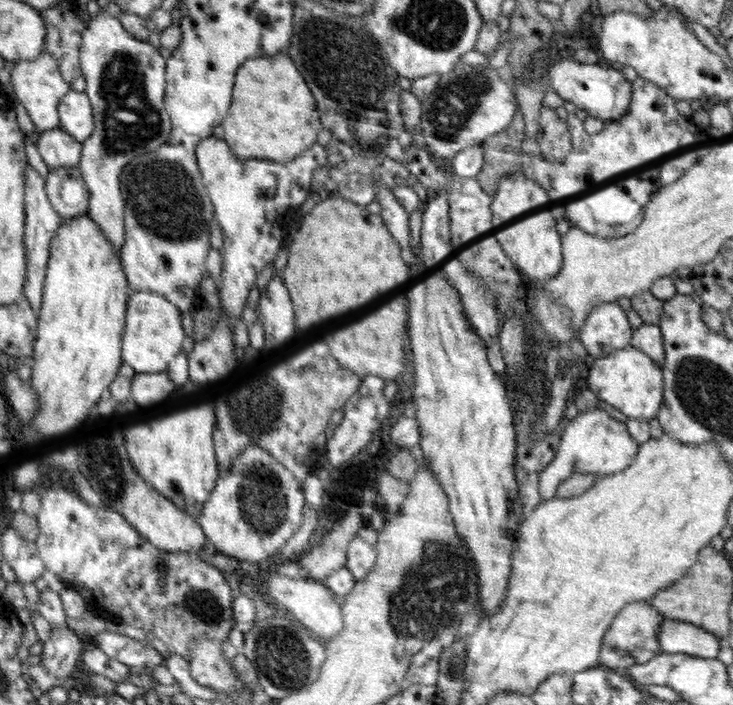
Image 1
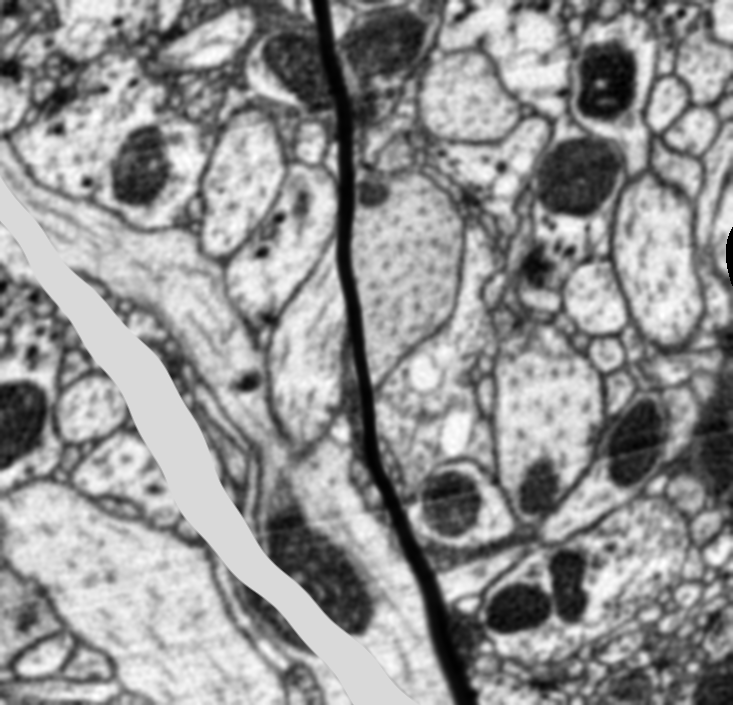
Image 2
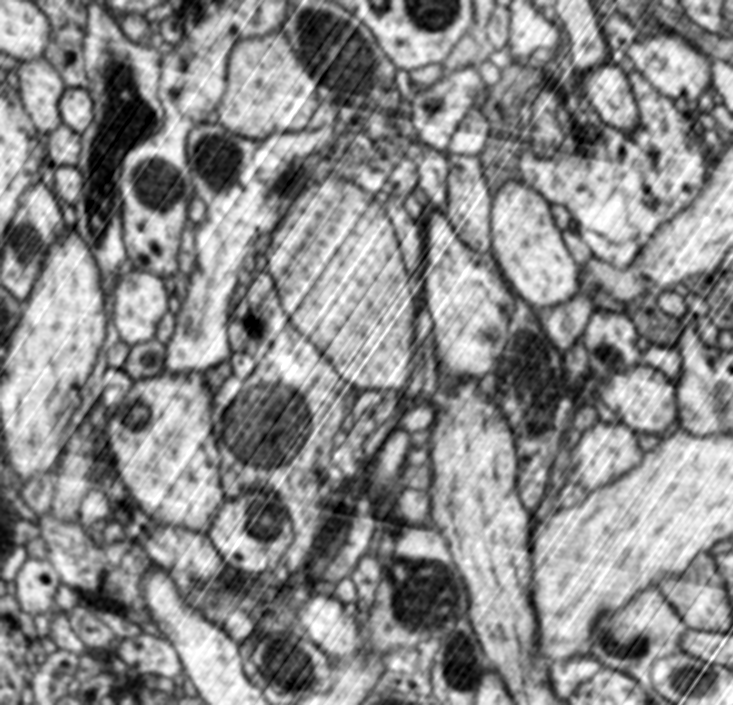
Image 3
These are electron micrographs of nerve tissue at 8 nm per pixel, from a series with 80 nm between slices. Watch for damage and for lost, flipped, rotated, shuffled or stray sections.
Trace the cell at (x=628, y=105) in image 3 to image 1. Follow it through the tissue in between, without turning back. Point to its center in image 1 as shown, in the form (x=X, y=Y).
(x=601, y=93)

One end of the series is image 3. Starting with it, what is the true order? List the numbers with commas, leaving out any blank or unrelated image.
3, 1, 2

